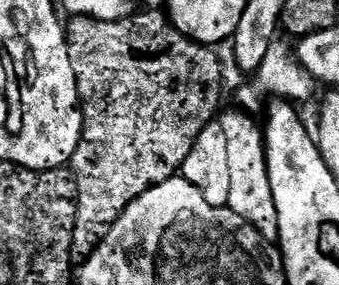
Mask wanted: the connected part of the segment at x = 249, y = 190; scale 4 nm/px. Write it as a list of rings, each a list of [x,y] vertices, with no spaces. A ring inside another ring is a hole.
[[[224,109],[218,119],[225,128],[225,140],[229,140],[229,200],[227,206],[237,216],[241,216],[264,240],[275,240],[279,236],[277,224],[277,204],[273,204],[273,188],[269,184],[267,171],[267,147],[265,134],[254,122],[250,113],[242,109]],[[227,110],[227,111],[226,111]],[[251,117],[251,118],[250,118]]]

